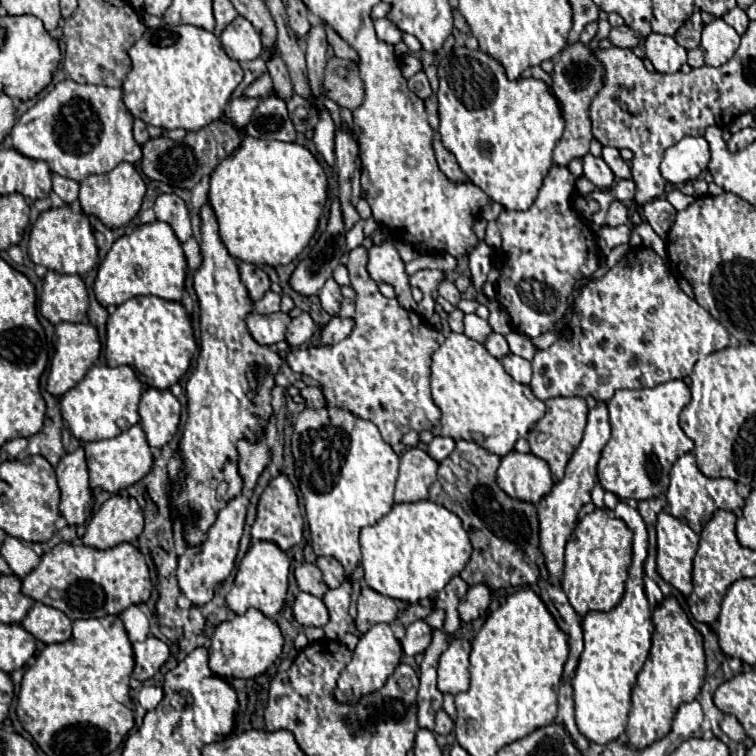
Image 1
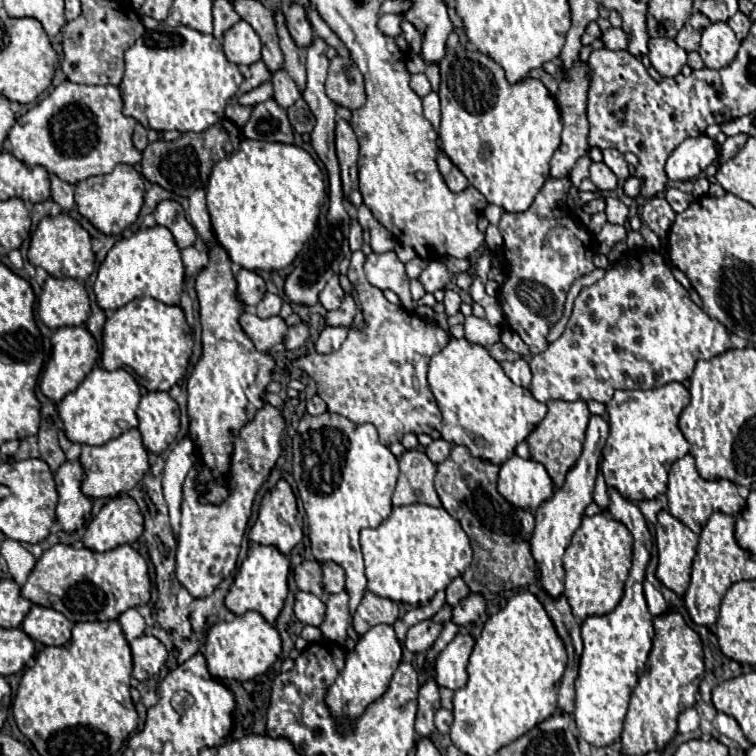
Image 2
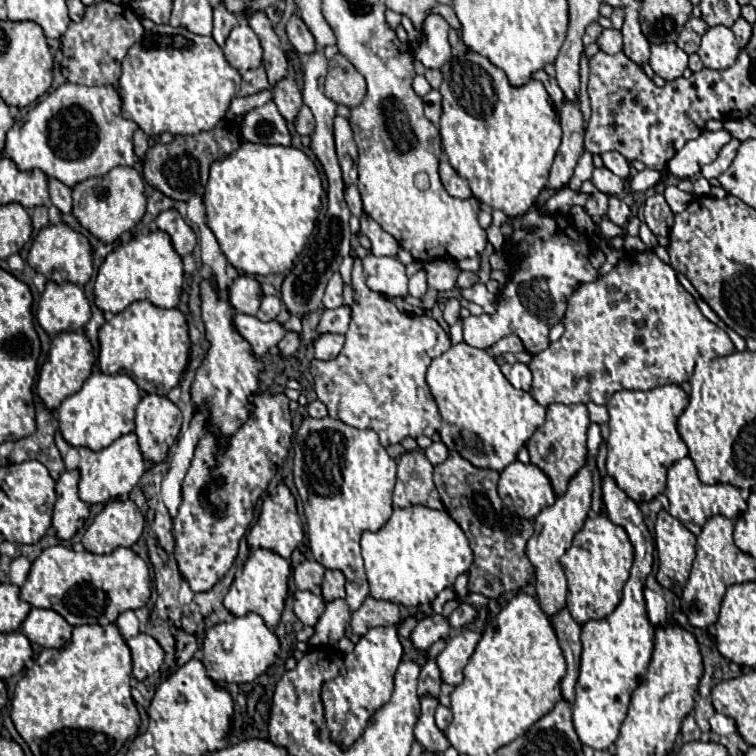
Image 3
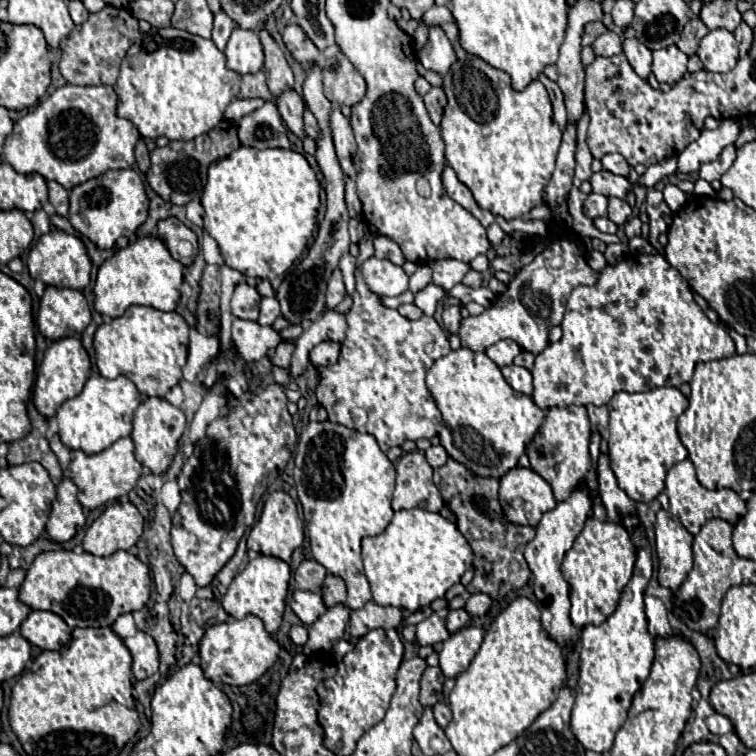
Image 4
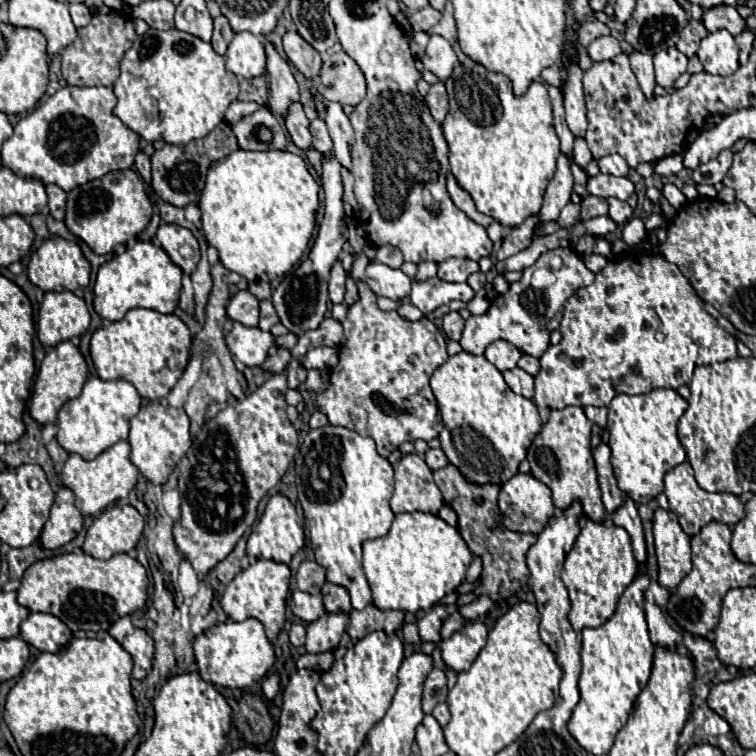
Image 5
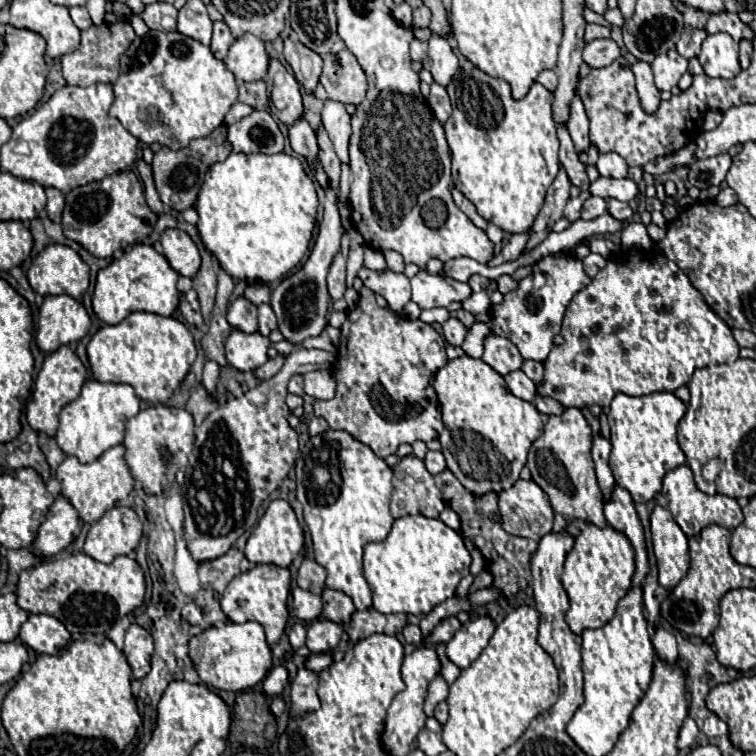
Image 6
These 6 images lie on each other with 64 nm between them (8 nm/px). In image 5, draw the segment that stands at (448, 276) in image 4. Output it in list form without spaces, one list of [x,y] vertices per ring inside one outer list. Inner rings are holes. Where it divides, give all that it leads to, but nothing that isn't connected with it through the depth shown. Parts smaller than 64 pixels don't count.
[[[452,258],[438,264],[438,276],[442,280],[464,282],[474,272],[478,272],[478,262],[468,260],[468,258]]]

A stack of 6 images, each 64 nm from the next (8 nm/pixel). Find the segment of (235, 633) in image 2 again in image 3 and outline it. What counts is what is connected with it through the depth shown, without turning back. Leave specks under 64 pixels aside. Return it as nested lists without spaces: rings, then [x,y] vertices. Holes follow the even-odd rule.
[[[246,614],[242,618],[234,618],[232,622],[220,622],[206,630],[206,638],[202,644],[202,664],[206,666],[208,676],[214,682],[236,682],[246,684],[258,678],[276,662],[280,652],[280,642],[276,634],[266,628],[264,620],[258,614]]]

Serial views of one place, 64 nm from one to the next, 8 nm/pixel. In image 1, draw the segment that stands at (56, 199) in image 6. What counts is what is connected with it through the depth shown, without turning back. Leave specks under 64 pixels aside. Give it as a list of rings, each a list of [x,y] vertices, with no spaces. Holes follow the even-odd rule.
[[[52,174],[52,184],[54,184],[54,194],[60,196],[60,200],[64,204],[72,206],[78,200],[78,182],[58,176],[58,174]]]

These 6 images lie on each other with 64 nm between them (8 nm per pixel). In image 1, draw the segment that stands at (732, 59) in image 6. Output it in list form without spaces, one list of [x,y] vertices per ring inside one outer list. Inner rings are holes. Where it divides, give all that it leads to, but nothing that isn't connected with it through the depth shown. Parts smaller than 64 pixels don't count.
[[[720,18],[712,20],[712,24],[706,24],[702,30],[700,48],[704,54],[704,62],[708,66],[718,68],[728,60],[732,60],[732,56],[738,50],[738,44],[740,44],[740,36],[736,34],[736,30]]]

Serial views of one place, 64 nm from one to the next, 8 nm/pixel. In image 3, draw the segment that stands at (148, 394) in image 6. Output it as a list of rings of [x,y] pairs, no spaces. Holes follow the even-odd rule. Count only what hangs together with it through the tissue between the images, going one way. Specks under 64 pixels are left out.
[[[134,302],[124,312],[110,316],[98,330],[100,354],[98,366],[104,374],[130,374],[140,390],[146,394],[166,396],[178,386],[188,364],[190,338],[186,318],[178,308],[164,310],[148,302]]]

